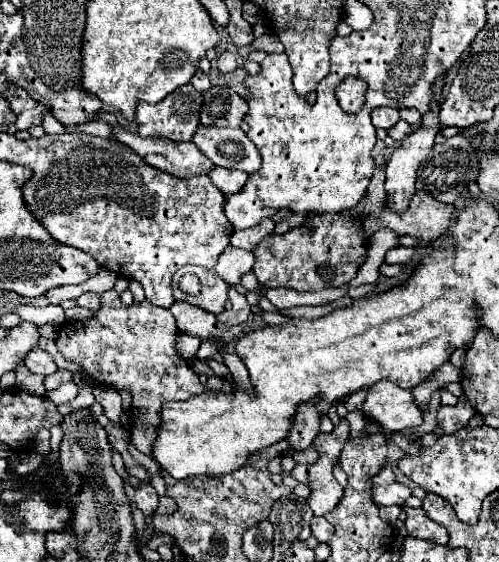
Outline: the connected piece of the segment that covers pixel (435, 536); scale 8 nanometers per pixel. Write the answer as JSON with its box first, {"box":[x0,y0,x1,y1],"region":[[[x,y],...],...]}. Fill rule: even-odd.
{"box":[403,507,449,545],"region":[[[403,507],[403,511],[407,513],[407,531],[411,537],[417,537],[417,539],[425,539],[425,541],[433,541],[433,543],[439,543],[439,545],[447,545],[449,541],[449,533],[445,531],[445,527],[433,523],[425,511],[419,507],[419,509],[411,509],[411,507]]]}

